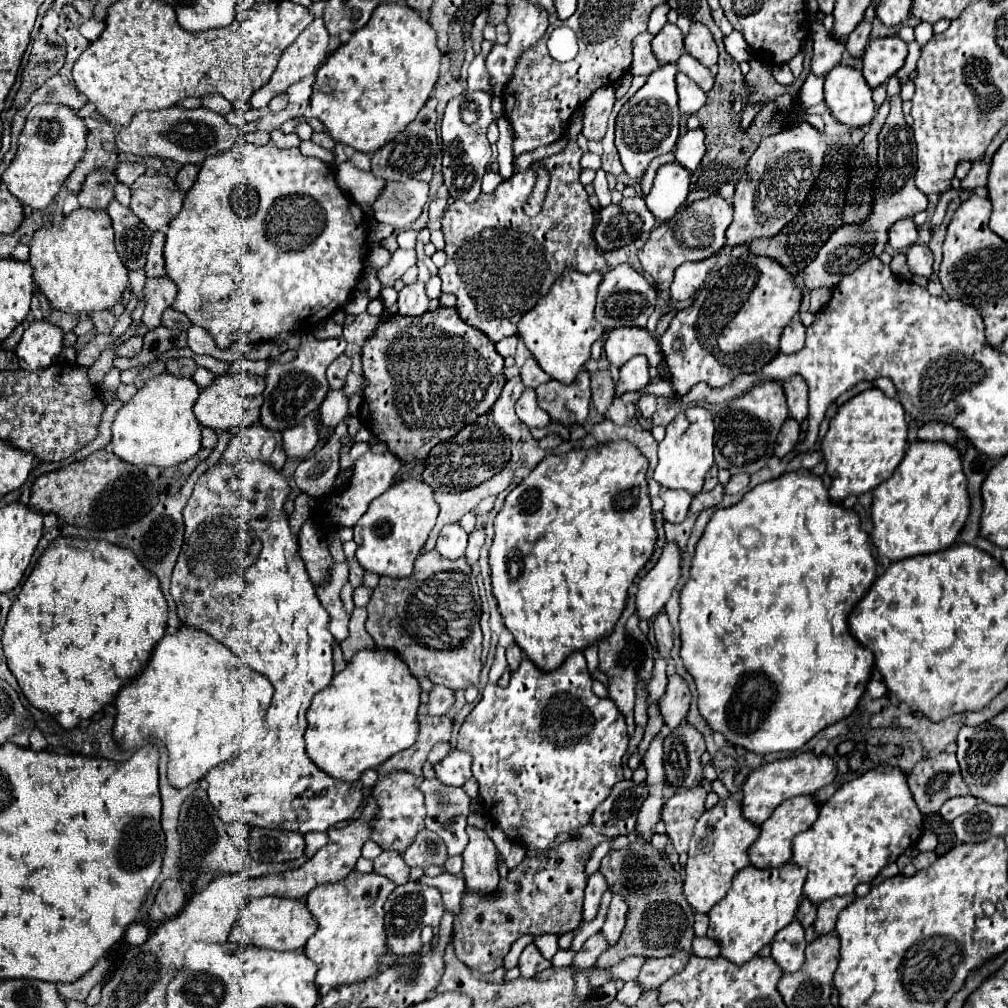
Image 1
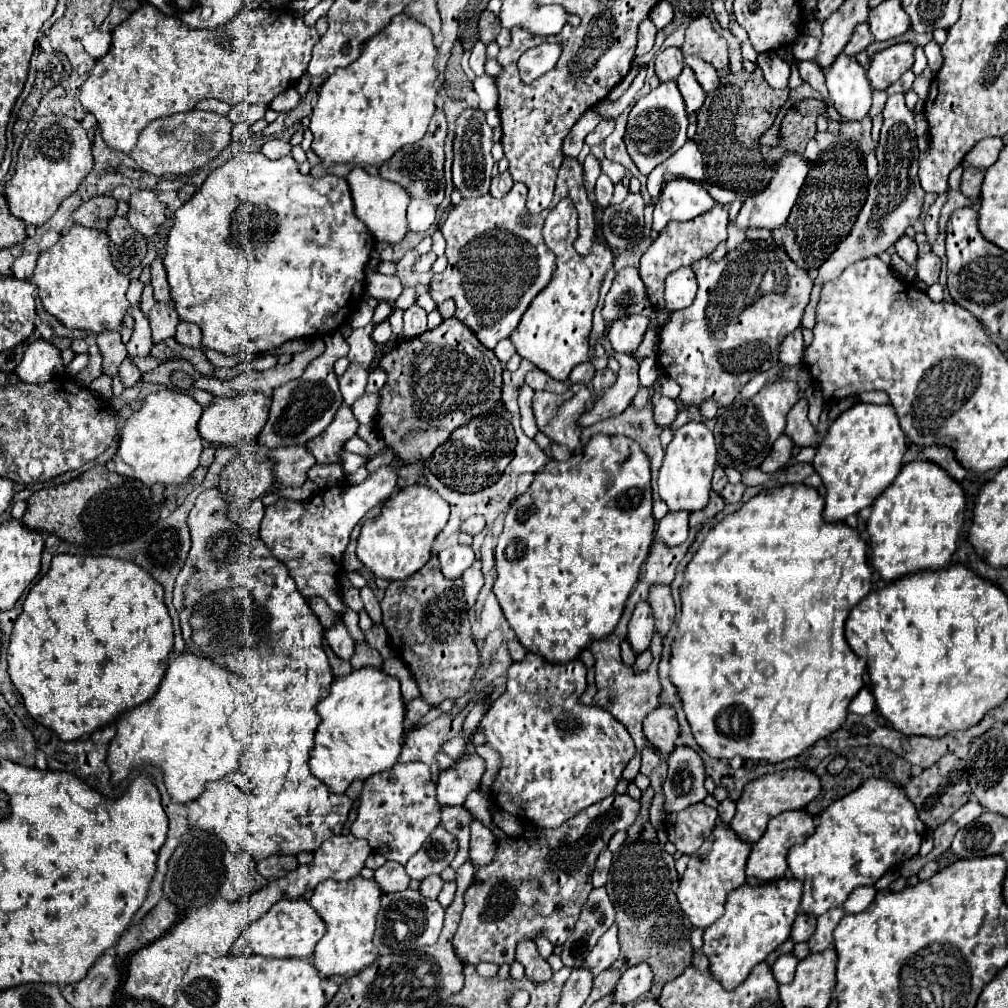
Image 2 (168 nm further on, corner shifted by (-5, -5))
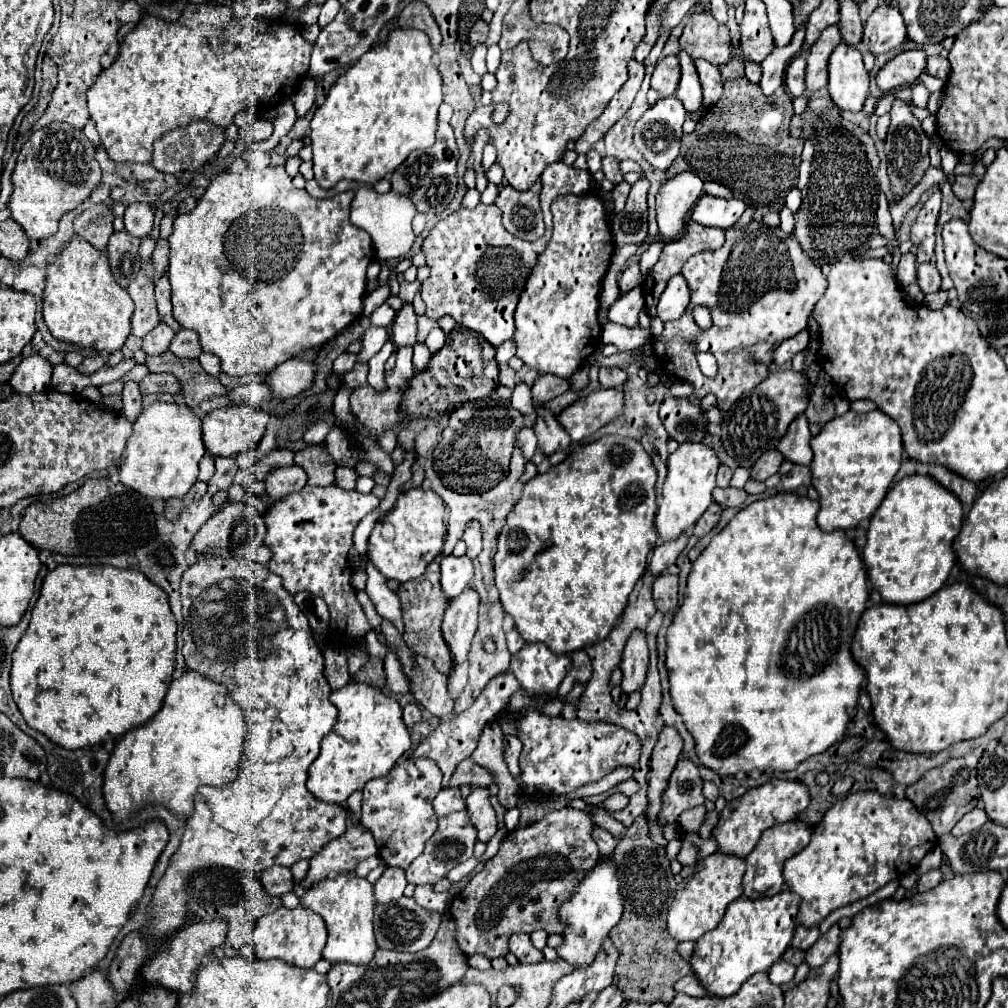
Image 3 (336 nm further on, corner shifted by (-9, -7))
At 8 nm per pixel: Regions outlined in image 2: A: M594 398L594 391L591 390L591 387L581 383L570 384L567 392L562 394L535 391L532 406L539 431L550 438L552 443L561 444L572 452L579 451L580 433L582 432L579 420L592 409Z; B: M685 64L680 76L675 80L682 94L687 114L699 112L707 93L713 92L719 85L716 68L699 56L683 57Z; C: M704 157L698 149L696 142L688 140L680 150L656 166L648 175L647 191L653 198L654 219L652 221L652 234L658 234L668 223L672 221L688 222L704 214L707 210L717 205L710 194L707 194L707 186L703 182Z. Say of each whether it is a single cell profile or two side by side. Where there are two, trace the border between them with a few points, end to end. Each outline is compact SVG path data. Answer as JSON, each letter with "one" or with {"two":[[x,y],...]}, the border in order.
{"A":"one","B":{"two":[[685,65],[690,68],[697,82],[707,92]]},"C":{"two":[[702,182],[686,177],[674,177],[660,189],[659,194],[654,200]]}}

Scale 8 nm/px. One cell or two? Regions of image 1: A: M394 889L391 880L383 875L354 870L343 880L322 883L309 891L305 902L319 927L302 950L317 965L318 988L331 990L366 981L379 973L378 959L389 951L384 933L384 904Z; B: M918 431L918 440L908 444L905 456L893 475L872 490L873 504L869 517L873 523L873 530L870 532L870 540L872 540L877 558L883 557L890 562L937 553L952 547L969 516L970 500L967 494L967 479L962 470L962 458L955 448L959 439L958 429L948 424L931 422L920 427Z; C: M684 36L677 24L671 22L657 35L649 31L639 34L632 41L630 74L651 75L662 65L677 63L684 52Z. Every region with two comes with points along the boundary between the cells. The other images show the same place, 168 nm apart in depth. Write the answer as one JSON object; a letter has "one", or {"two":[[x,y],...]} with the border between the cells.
{"A":"one","B":{"two":[[917,440],[948,443],[954,448]]},"C":{"two":[[654,35],[650,47],[659,66]]}}

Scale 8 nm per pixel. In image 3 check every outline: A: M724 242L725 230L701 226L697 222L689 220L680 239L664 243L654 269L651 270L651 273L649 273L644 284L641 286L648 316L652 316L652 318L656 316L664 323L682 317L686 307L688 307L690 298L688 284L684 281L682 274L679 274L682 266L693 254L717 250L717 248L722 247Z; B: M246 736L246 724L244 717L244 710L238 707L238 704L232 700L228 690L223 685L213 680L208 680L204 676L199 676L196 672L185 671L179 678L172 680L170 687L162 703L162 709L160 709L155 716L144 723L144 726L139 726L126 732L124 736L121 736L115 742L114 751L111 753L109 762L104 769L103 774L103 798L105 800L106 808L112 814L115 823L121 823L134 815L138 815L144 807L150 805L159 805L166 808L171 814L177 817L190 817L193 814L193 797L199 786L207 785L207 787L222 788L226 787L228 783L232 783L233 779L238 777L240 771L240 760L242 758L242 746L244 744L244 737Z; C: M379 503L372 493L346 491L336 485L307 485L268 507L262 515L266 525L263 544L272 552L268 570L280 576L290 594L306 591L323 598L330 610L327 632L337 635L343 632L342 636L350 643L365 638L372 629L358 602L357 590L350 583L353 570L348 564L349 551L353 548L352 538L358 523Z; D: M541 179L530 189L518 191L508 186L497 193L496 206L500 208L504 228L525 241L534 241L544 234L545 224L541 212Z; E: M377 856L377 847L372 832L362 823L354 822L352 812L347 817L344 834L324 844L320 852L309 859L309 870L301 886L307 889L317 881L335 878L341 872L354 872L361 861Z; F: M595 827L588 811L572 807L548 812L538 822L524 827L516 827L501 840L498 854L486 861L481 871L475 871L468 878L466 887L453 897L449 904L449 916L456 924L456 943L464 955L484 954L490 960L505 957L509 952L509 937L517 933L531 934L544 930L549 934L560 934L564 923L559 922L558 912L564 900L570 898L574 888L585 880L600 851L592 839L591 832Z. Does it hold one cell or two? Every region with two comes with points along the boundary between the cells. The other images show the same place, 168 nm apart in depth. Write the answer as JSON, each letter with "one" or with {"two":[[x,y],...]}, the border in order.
{"A":{"two":[[678,274],[674,275],[666,283],[659,295],[655,305],[656,315]]},"B":"one","C":"one","D":"one","E":"one","F":"one"}

